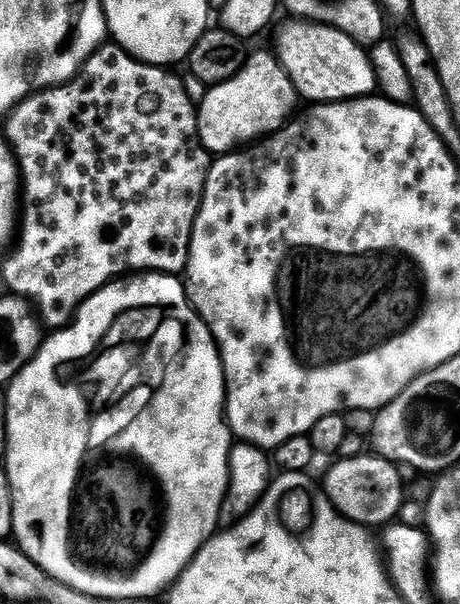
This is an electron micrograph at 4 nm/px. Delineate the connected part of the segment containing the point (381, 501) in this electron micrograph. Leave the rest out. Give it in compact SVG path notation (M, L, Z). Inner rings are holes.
M363 452L359 458L343 458L326 474L326 498L343 518L367 528L385 527L393 523L402 510L404 485L397 472L397 465L374 452Z

